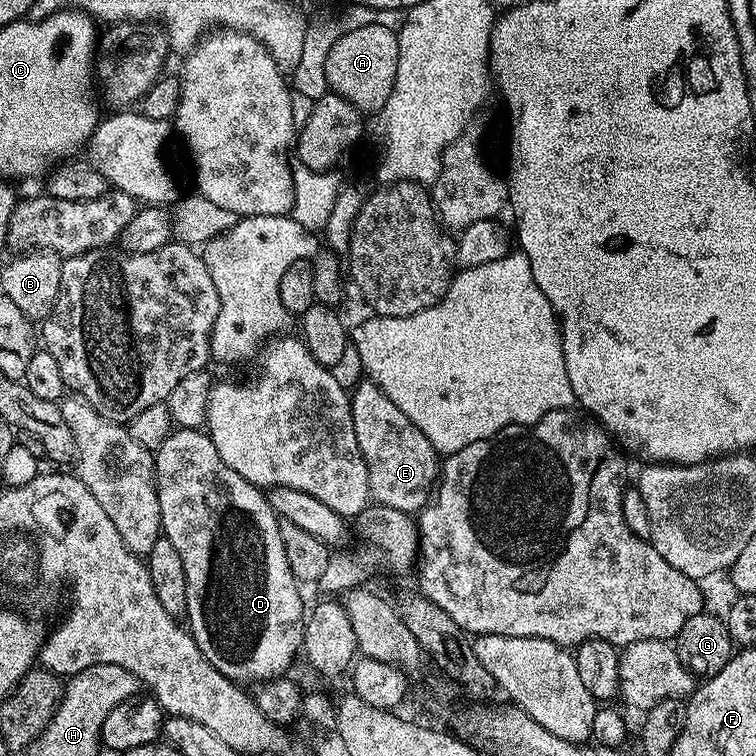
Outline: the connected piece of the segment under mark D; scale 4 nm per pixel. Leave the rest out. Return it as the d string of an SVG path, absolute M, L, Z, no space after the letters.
M182 428L174 430L166 438L166 442L162 442L162 446L157 448L156 457L156 486L158 494L158 503L161 506L161 529L163 535L167 536L170 542L174 542L174 546L178 549L178 555L182 558L182 566L186 566L186 606L188 611L186 613L186 627L192 633L194 642L198 646L198 650L202 650L202 654L206 658L206 662L210 662L210 666L214 666L214 670L218 670L226 678L236 681L241 686L255 686L261 681L273 680L276 677L283 677L288 667L292 664L292 659L298 656L304 643L304 621L306 619L306 606L304 608L304 600L300 597L301 585L298 583L295 574L290 570L290 562L286 562L286 550L282 550L282 534L280 533L280 520L272 507L268 505L268 497L261 489L257 488L255 484L246 482L246 478L242 478L242 474L238 474L234 470L230 470L230 466L226 466L226 462L222 462L222 454L218 454L218 450L214 450L214 442L209 438L207 431L197 430L194 428Z

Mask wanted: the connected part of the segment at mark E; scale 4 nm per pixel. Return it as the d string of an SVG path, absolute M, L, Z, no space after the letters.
M367 378L361 379L362 382L355 389L351 389L352 398L352 417L354 418L354 435L358 438L358 450L362 450L362 458L366 462L368 471L368 491L371 499L377 504L402 510L409 514L419 513L420 509L427 506L428 501L440 479L440 470L442 467L441 453L430 446L430 438L386 398L386 394L381 388Z

